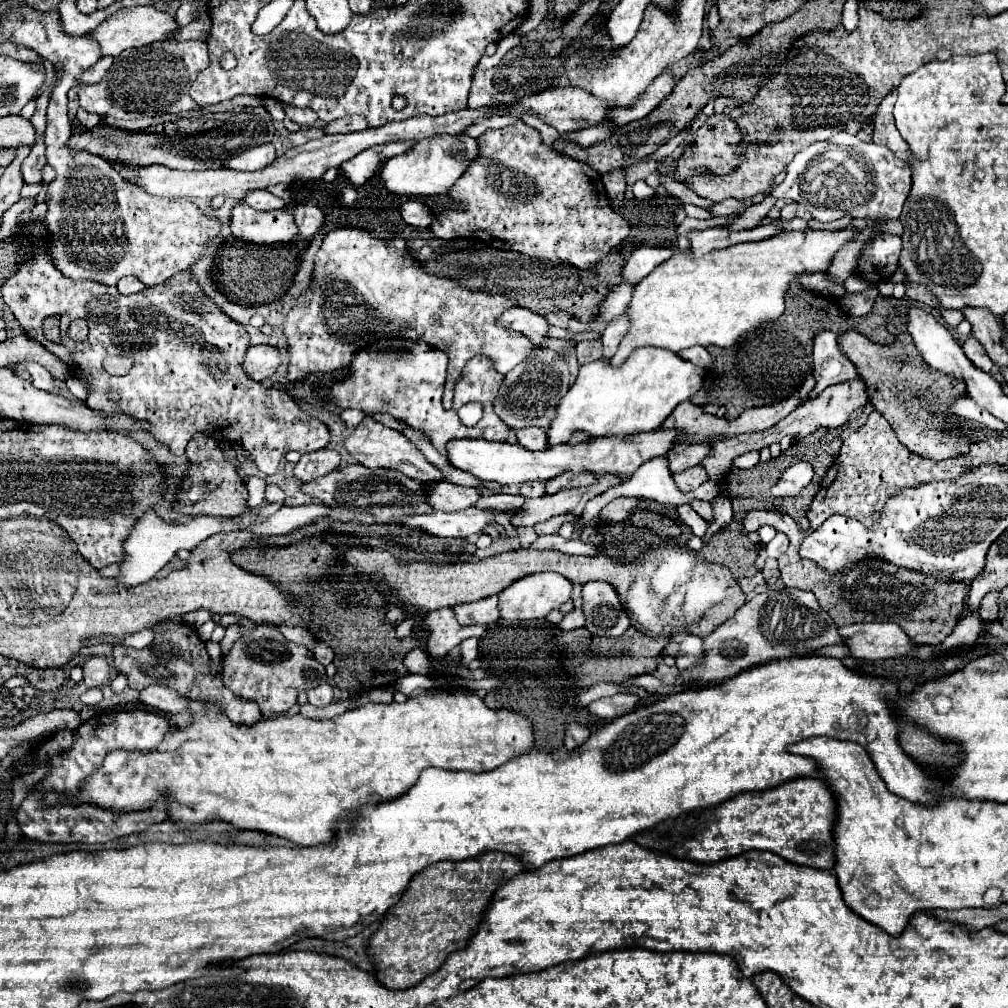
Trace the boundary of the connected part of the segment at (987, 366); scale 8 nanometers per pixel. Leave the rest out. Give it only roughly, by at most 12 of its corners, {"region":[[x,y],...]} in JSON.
{"region":[[966,339],[964,351],[978,369],[990,373],[990,357],[978,339]]}

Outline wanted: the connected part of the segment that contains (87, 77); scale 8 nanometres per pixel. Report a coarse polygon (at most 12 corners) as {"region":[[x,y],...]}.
{"region":[[102,57],[75,84],[94,84],[102,80],[112,57]]}

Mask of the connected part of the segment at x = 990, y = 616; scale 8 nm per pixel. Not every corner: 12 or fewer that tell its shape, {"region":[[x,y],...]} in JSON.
{"region":[[998,593],[982,599],[982,619],[998,619]]}

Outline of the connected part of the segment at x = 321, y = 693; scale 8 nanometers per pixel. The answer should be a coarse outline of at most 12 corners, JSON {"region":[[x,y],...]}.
{"region":[[322,683],[308,691],[308,703],[326,707],[334,701],[334,687]]}

